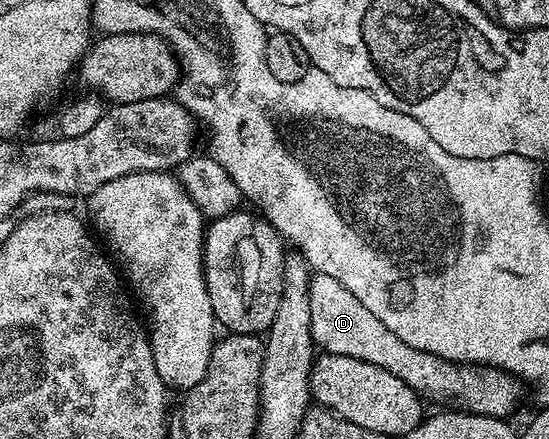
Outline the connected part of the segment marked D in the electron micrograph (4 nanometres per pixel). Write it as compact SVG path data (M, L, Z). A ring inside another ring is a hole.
M318 272L309 277L309 302L311 304L311 334L313 343L322 353L330 356L359 358L385 370L391 370L418 394L433 400L454 400L458 409L483 416L509 418L521 400L522 381L504 368L490 368L487 364L462 364L459 360L439 358L430 352L407 346L343 282L331 274Z

